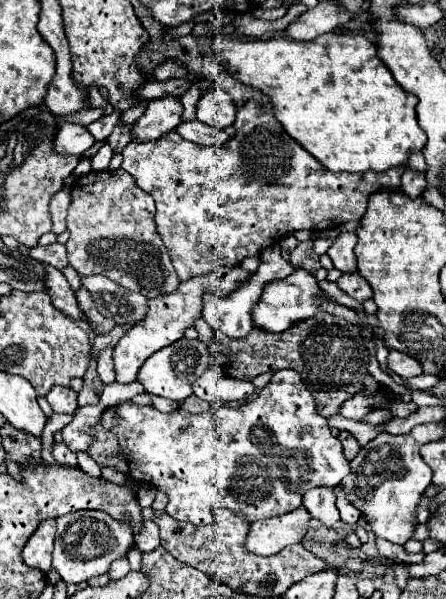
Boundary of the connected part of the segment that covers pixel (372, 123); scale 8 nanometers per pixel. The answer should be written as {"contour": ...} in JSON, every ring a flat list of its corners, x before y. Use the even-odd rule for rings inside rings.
{"contour":[[328,32,312,42,296,42,284,34,268,40,214,40,222,66,242,84,260,90,270,98,276,120,330,172,384,172,406,164,410,152,424,146,424,132,416,120,416,96,408,94,392,78,390,70,376,56,376,46,362,34]]}

